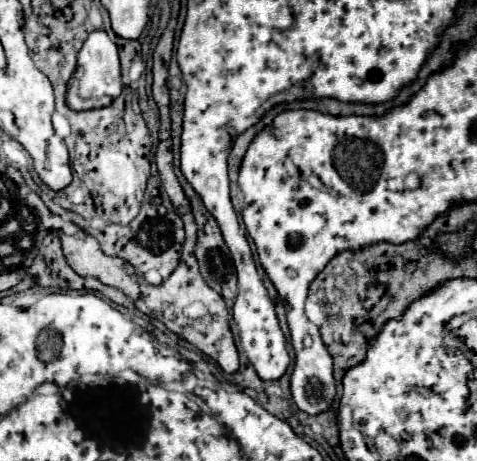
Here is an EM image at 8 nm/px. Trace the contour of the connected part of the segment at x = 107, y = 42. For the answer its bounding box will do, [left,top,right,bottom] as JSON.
[66,30,123,111]

